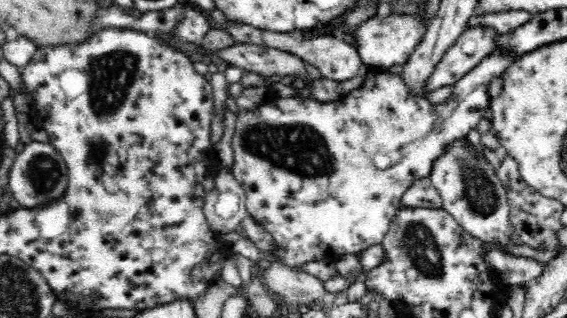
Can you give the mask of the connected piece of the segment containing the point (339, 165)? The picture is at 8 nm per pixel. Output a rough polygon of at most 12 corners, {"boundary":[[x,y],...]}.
{"boundary":[[497,45],[443,104],[368,70],[240,110],[230,172],[300,270],[382,243],[491,105]]}

